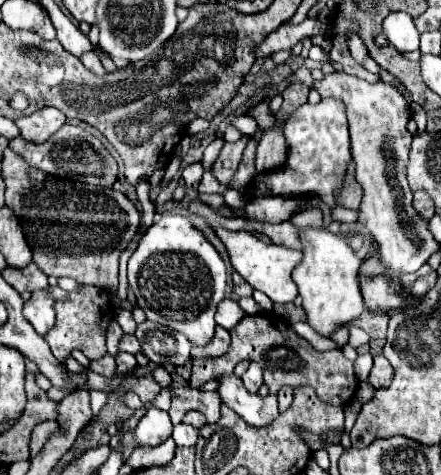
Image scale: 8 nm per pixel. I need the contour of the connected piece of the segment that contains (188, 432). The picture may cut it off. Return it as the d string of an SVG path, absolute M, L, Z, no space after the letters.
M177 424L175 430L173 430L173 440L177 446L195 446L195 440L197 440L199 432L197 428L193 426L187 426L187 424Z

